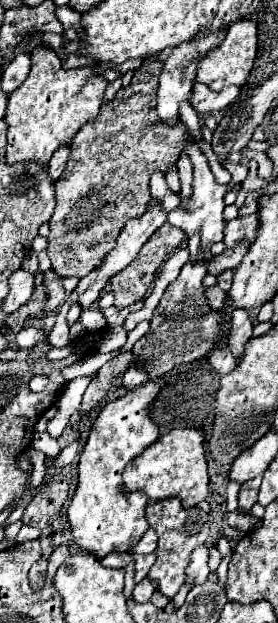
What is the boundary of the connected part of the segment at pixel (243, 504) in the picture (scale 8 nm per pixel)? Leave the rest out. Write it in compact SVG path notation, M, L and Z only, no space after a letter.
M262 474L256 476L254 480L248 480L248 482L242 484L240 498L238 498L238 512L248 514L250 512L250 506L256 504L256 496L258 496L258 490L260 490L260 482L262 482Z

